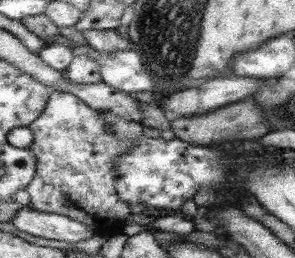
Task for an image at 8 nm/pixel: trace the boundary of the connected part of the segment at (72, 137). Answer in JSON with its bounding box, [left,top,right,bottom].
[26,91,138,235]

